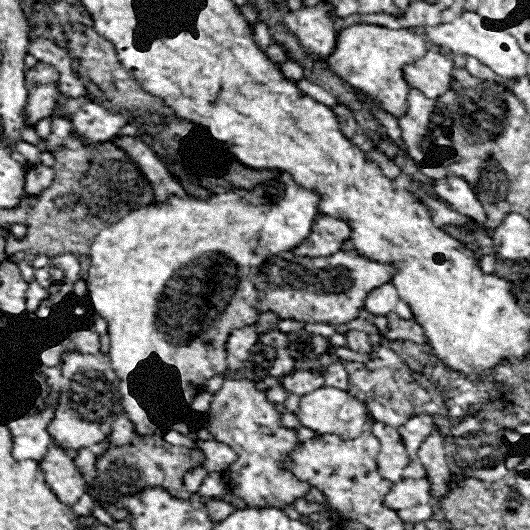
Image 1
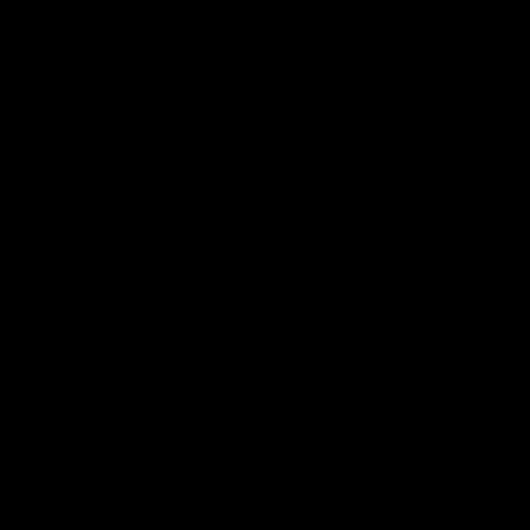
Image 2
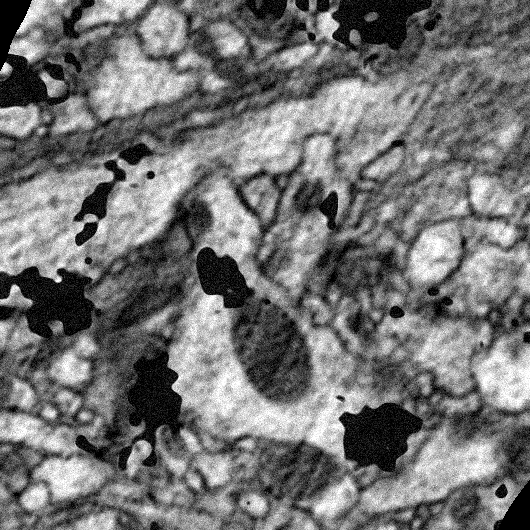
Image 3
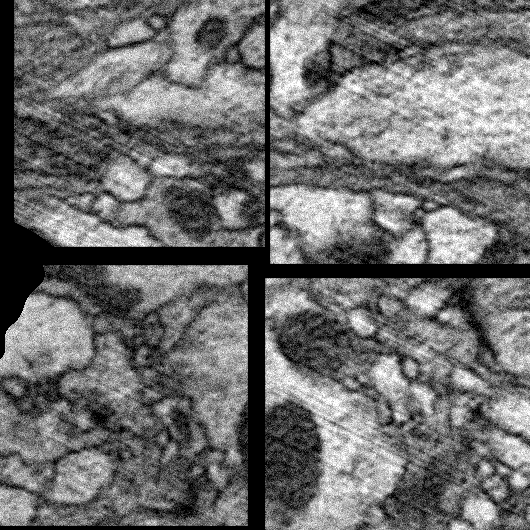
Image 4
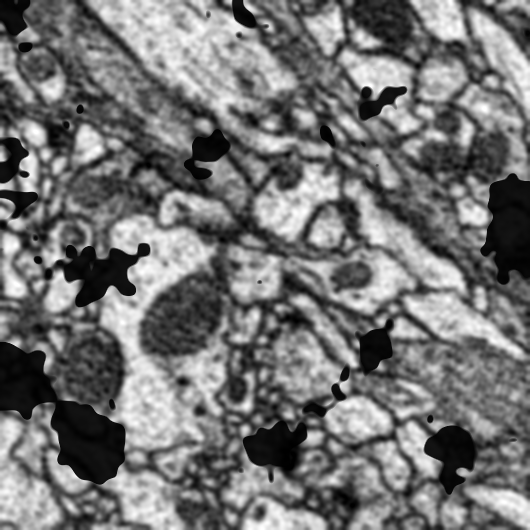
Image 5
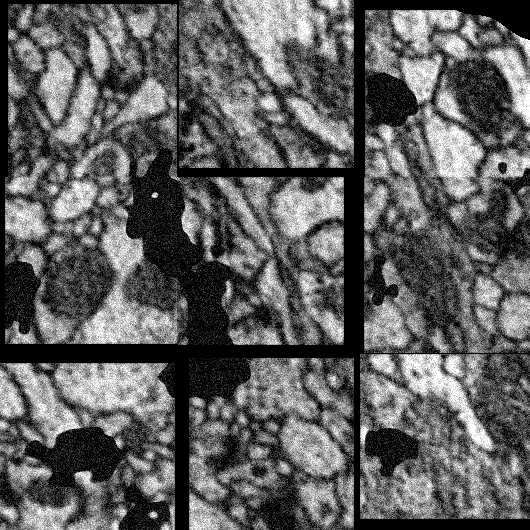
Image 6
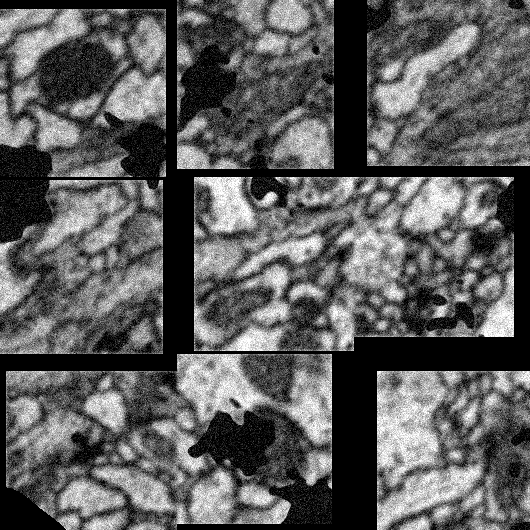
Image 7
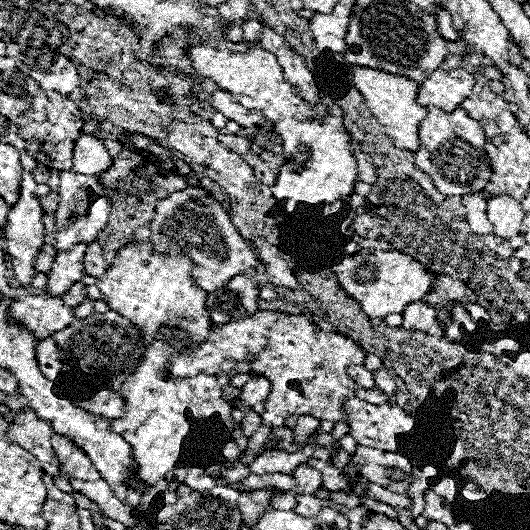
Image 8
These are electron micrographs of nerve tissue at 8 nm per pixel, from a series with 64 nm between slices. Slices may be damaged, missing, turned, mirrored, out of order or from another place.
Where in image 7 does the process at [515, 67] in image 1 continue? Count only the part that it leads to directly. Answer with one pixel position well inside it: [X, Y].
[27, 50]

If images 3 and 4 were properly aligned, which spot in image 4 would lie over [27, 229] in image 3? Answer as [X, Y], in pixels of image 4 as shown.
[479, 119]

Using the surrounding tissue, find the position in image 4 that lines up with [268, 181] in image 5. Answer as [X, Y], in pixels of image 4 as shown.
[326, 61]

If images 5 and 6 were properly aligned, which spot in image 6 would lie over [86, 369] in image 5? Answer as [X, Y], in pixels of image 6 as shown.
[66, 288]

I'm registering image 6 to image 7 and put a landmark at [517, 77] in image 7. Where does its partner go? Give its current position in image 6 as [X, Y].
[444, 496]

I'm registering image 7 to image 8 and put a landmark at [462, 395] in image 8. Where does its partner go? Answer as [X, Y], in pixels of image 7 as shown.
[468, 115]

